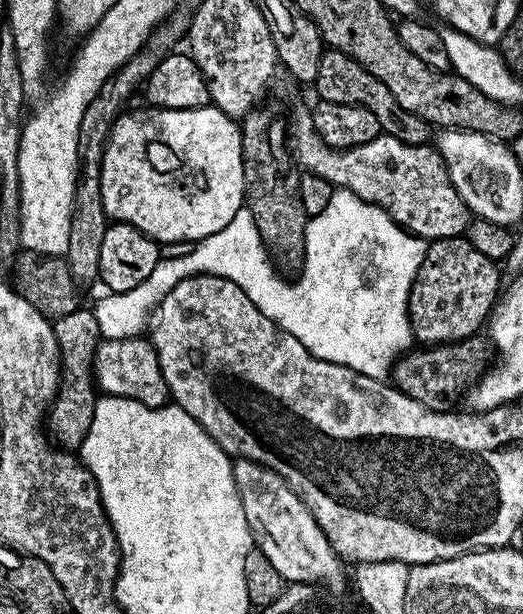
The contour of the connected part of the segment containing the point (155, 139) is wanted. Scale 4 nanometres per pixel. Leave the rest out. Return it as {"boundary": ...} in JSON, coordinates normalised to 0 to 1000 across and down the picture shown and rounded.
{"boundary":[[[272,171],[266,181],[243,179],[214,204],[210,221],[199,243],[195,274],[191,275],[191,314],[199,324],[199,340],[212,358],[228,363],[243,363],[260,373],[273,376],[285,389],[304,397],[363,394],[396,389],[405,379],[428,373],[451,347],[465,342],[470,316],[467,314],[467,269],[463,267],[463,215],[457,202],[440,189],[407,171],[377,174],[375,178],[314,178],[312,174],[289,174]]]}

